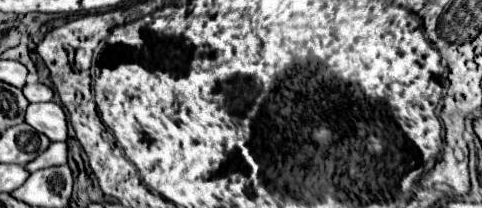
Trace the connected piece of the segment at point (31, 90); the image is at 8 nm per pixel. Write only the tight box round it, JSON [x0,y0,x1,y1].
[22,83,52,103]

